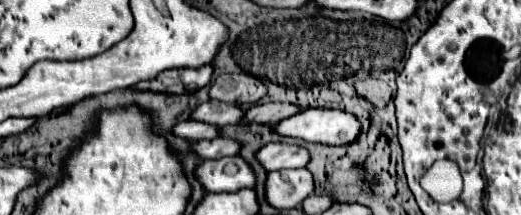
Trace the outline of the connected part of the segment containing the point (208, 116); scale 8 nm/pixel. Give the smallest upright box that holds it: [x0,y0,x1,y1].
[191,101,241,125]

